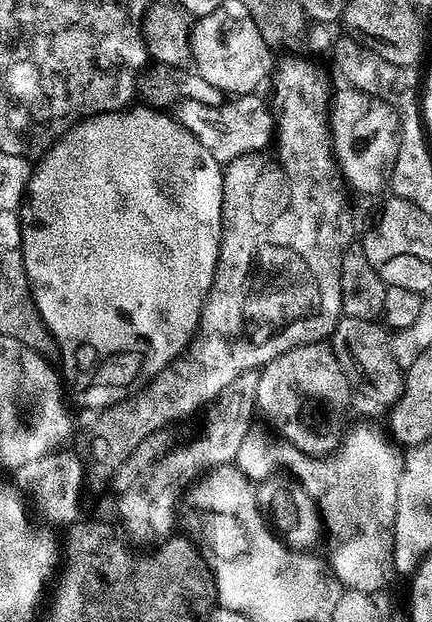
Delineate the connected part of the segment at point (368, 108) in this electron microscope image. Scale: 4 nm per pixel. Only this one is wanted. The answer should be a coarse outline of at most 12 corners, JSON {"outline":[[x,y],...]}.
{"outline":[[333,91],[330,137],[345,185],[387,189],[399,111]]}

